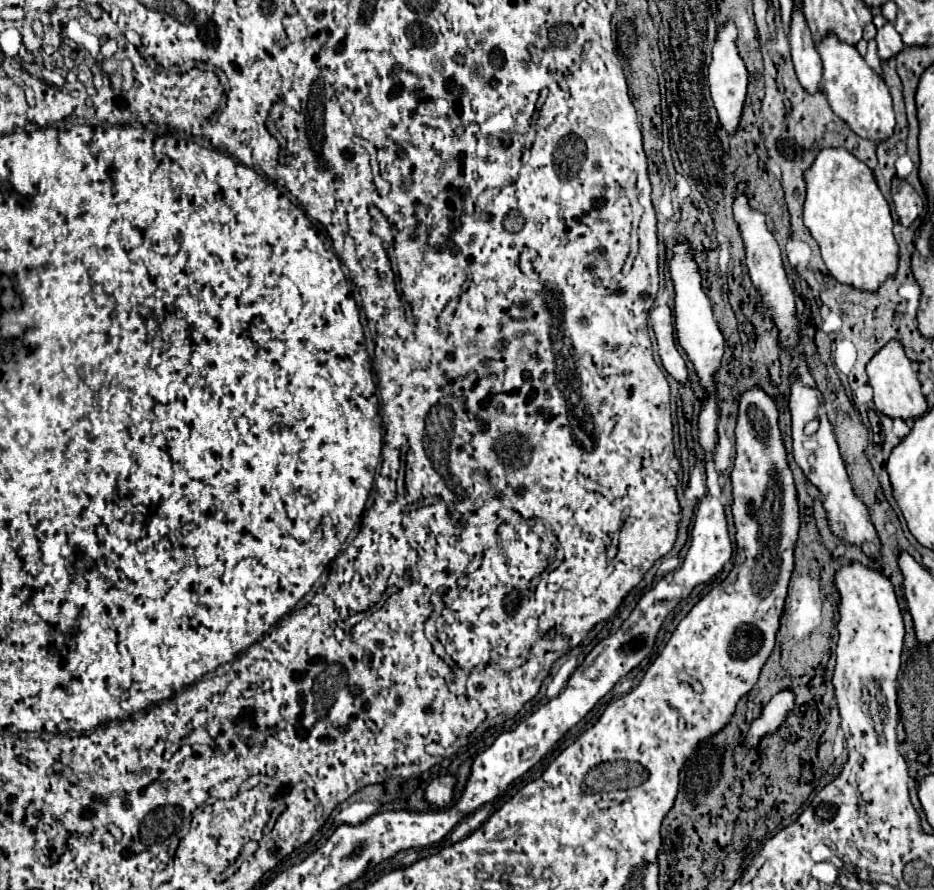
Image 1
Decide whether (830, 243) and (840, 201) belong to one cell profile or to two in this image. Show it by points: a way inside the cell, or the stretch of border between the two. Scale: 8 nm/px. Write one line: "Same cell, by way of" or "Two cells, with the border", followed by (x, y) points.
Same cell, by way of (828, 242)

